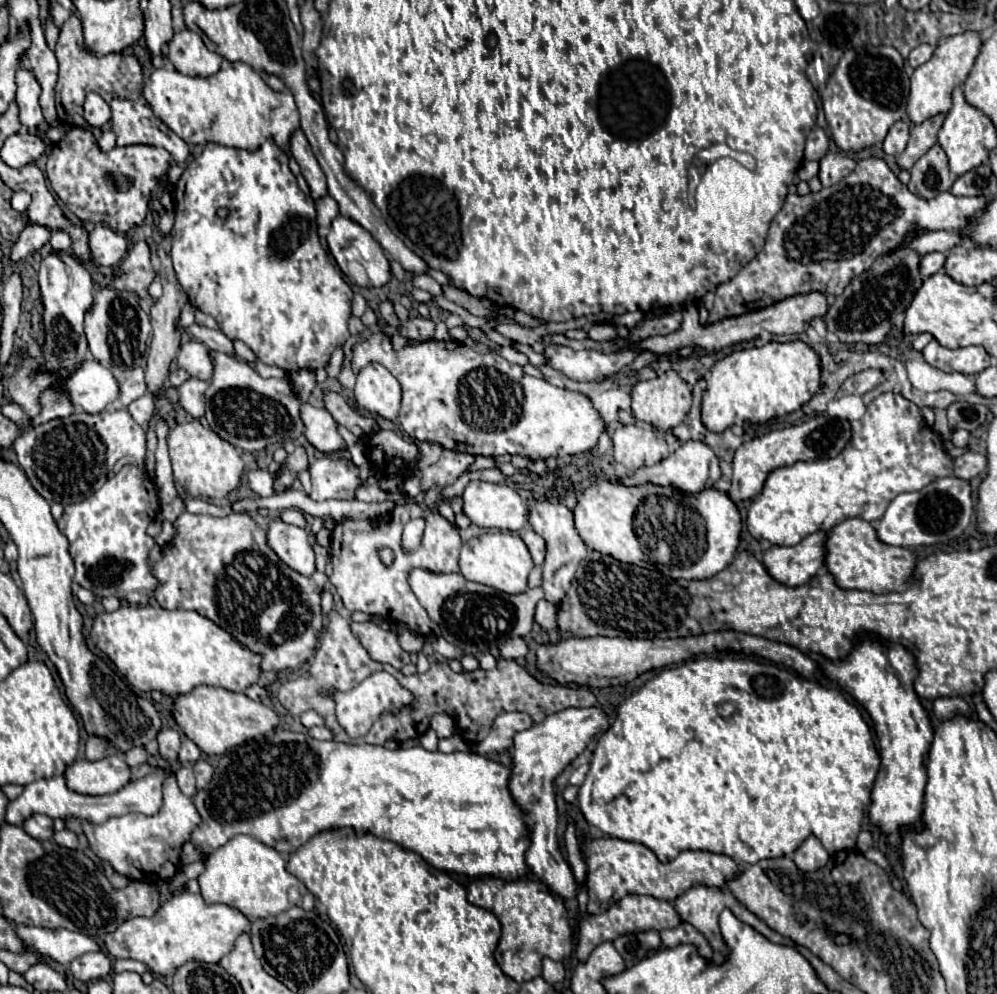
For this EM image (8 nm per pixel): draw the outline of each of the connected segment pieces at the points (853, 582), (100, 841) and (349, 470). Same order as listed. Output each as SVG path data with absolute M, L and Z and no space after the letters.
M847 518L827 534L825 568L833 574L837 586L843 590L869 590L875 594L885 594L905 590L909 586L909 578L915 568L915 554L907 548L883 544L867 520Z
M169 774L163 782L163 806L159 814L125 814L109 818L103 824L85 822L81 818L65 818L65 828L75 834L85 834L93 854L101 862L107 862L117 874L129 880L147 882L147 876L153 872L161 878L161 882L167 882L171 876L175 876L181 846L189 840L189 834L199 824L199 820L201 816L197 814L193 800L181 794L175 776Z
M321 456L315 464L309 466L311 472L311 492L309 498L323 500L355 500L355 492L361 486L359 468L345 458L331 460L329 456Z

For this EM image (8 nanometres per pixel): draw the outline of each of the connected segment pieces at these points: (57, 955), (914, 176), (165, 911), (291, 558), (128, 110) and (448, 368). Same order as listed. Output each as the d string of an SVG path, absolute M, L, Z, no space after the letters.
M15 924L15 932L25 946L35 948L39 954L49 956L59 964L69 964L69 960L85 952L101 950L101 946L93 938L65 928L51 930L51 928L33 928L33 926Z
M939 144L929 148L911 168L909 188L921 198L935 198L939 192L949 190L953 184L947 156Z
M181 892L167 900L153 916L149 918L129 918L117 926L113 934L107 934L103 938L103 946L109 956L113 958L131 958L147 964L155 974L171 976L177 966L183 966L185 962L197 960L197 962L219 962L227 952L231 952L235 938L241 932L249 932L249 920L235 908L229 908L225 904L205 904L205 900L199 894Z
M277 518L267 528L267 542L289 568L297 570L303 576L315 572L315 556L307 544L307 530L285 524Z
M112 99L111 126L117 134L117 146L131 144L152 145L164 148L173 158L184 161L190 154L190 147L175 133L155 118L152 110L143 99L136 101Z
M373 332L367 340L353 346L351 370L357 374L371 362L383 364L401 384L403 396L407 402L401 402L399 422L403 430L415 442L433 442L455 452L467 452L473 456L503 456L503 454L521 454L531 460L549 458L549 456L567 456L591 450L599 434L603 432L603 422L591 402L579 392L557 388L545 380L527 376L521 366L507 362L495 350L485 354L473 350L461 342L439 342L425 340L417 344L407 344L401 350L395 350L391 336L387 332Z

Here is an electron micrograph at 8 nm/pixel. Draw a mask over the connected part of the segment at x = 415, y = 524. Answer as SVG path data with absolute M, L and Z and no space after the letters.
M409 520L405 524L405 532L403 532L403 548L407 550L415 550L421 542L421 536L423 536L423 530L425 530L425 520Z

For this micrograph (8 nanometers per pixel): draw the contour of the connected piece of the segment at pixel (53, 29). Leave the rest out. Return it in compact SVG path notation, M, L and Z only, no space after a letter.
M47 16L47 20L45 20L45 38L47 38L47 46L49 46L51 50L55 50L57 36L59 36L59 28L55 26L53 18L51 18L51 16Z

